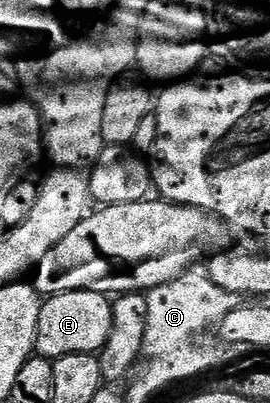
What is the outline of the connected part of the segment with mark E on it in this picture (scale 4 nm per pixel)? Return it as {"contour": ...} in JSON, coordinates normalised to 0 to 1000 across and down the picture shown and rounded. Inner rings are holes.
{"contour":[[[281,720],[170,737],[137,797],[133,876],[207,893],[267,878],[359,878],[396,854],[415,819],[419,749],[367,725]]]}

